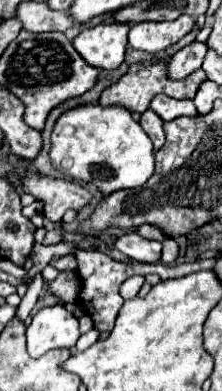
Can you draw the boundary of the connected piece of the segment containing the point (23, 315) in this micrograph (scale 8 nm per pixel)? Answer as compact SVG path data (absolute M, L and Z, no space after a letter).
M39 273L35 276L32 284L28 287L25 296L21 299L20 304L17 307L17 315L19 319L24 322L29 316L31 310L35 306L40 291L43 287L42 275Z

